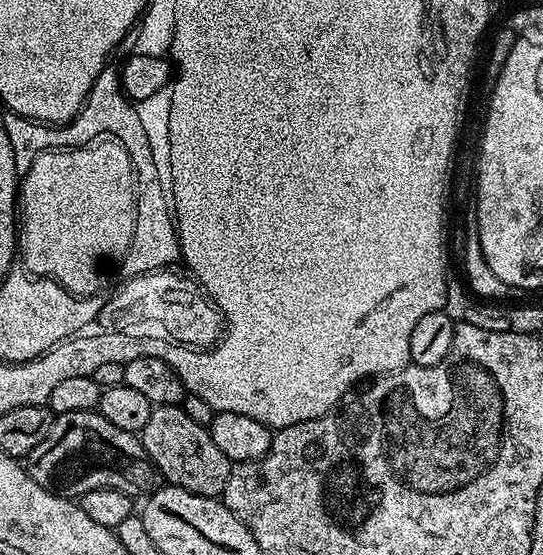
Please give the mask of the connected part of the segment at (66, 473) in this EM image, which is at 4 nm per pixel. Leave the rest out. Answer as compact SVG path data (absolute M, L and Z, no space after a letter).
M98 410L56 416L51 425L51 433L47 433L43 442L31 449L27 457L27 470L31 478L52 495L64 495L72 500L91 489L119 489L134 497L148 497L163 486L159 469L151 461L147 449L143 449L140 438L111 425L111 421L107 421L107 417L103 417Z

